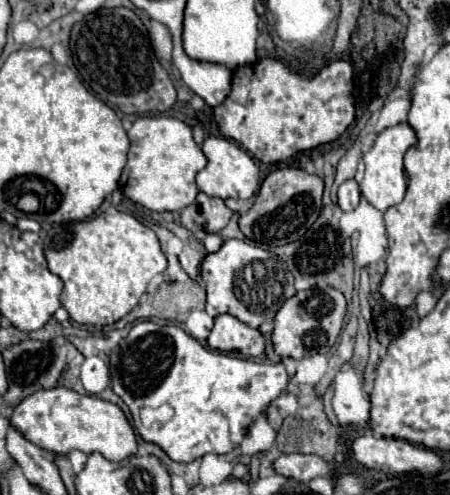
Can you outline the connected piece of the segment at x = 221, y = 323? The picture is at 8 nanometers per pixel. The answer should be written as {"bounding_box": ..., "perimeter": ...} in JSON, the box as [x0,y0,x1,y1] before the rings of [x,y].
{"bounding_box":[207,315,265,357],"perimeter":[[[233,315],[215,317],[215,325],[207,337],[207,345],[219,351],[239,351],[245,357],[261,357],[265,351],[265,339],[259,329],[243,325]]]}

